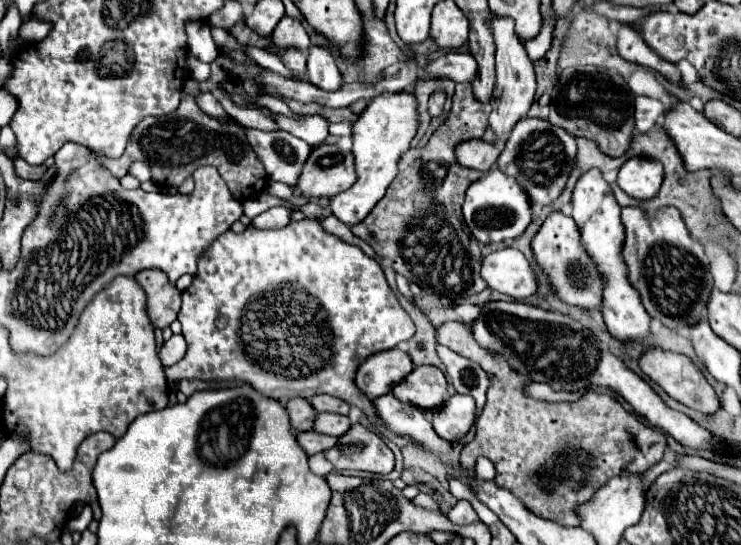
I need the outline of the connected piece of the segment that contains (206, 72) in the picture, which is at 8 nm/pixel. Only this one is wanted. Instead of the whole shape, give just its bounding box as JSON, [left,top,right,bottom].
[187,56,211,82]

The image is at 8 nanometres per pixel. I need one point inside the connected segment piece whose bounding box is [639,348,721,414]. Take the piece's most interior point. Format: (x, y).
(676, 374)

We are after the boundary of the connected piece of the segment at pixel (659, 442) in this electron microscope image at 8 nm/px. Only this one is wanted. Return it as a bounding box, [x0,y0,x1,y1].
[437,324,667,526]

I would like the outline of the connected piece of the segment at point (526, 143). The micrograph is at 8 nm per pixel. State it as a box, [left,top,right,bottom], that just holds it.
[497,118,577,204]

